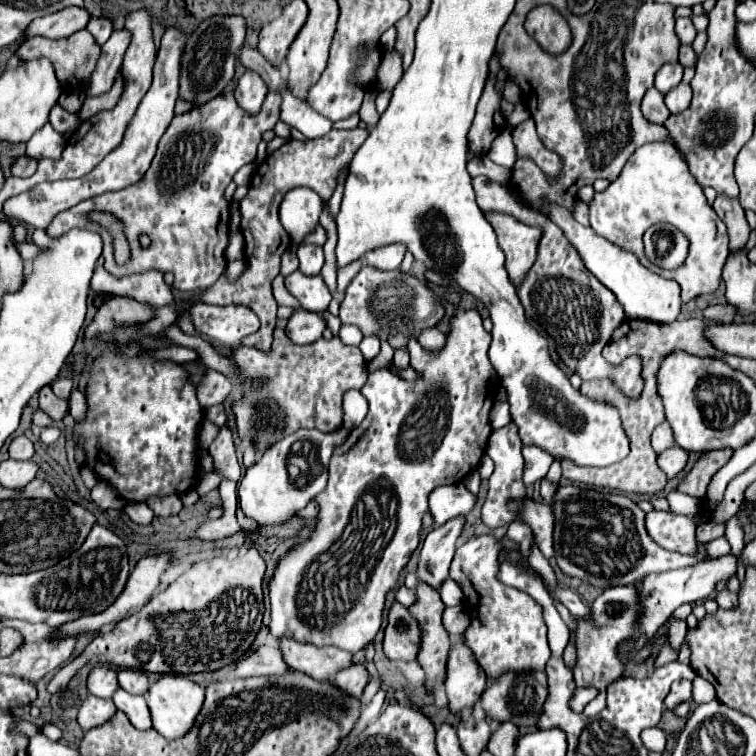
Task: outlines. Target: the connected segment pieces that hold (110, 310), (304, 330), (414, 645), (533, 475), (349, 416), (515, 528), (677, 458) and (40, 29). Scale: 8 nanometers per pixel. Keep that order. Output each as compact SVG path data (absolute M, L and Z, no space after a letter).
M109 295L105 303L99 307L93 323L87 327L85 337L111 333L113 327L121 323L141 323L141 321L151 321L153 317L155 311L147 303L139 303L123 295Z
M295 311L285 327L287 337L297 343L297 345L307 345L317 341L323 335L325 329L325 321L319 313L311 313L311 311Z
M393 603L385 629L383 651L393 661L415 661L421 647L421 629L417 619L401 603Z
M523 447L523 457L525 465L522 480L525 487L531 487L547 475L553 459L549 459L545 451L539 451L539 447Z
M357 389L347 391L343 399L343 427L345 429L357 427L365 419L365 415L367 415L367 399Z
M511 523L509 525L509 531L507 531L507 537L513 539L515 543L519 543L521 551L525 553L525 557L529 557L531 539L533 539L533 533L531 533L531 527L529 525L525 525L525 523Z
M673 445L673 447L665 449L665 451L657 457L657 463L659 463L659 467L663 469L663 473L671 479L671 477L675 477L675 475L685 467L685 463L687 463L687 451L681 449L679 445Z
M67 7L63 11L53 13L53 15L45 15L41 19L35 19L29 25L27 35L43 35L49 39L69 37L79 29L79 25L87 25L89 15L91 13L85 7Z

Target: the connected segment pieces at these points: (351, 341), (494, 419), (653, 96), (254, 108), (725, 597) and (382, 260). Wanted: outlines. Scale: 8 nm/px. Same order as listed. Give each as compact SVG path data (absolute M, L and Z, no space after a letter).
M343 325L339 331L339 337L343 339L345 345L359 345L363 339L363 333L355 325Z
M495 401L493 409L491 409L491 425L493 425L493 429L503 427L503 425L509 423L509 421L511 421L509 403L507 403L507 401Z
M651 87L651 89L645 93L641 109L643 109L643 115L645 115L651 123L659 123L659 125L661 125L661 123L665 123L665 119L669 117L669 109L667 109L665 103L663 103L663 95L661 95L655 87Z
M245 71L235 89L237 103L249 113L257 113L261 109L261 103L265 101L265 95L267 95L265 81L257 73Z
M725 587L725 589L721 589L721 591L717 593L717 603L719 603L719 607L729 609L731 605L737 605L737 595Z
M401 243L385 245L385 247L379 247L375 251L367 251L365 263L369 267L377 267L379 271L395 271L401 265L405 253L407 253L407 247Z

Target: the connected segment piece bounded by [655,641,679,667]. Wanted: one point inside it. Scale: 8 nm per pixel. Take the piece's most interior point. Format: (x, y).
(667, 654)

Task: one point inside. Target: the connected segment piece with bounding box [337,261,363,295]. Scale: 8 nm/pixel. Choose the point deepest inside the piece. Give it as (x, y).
(344, 276)

